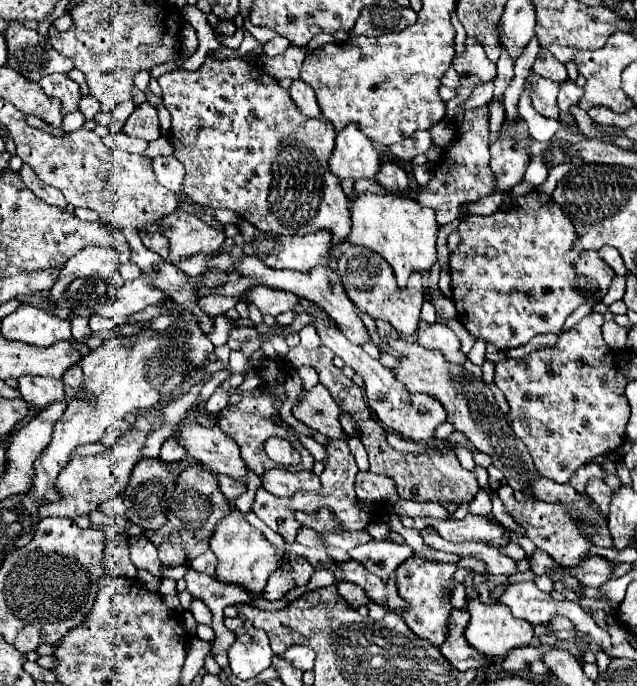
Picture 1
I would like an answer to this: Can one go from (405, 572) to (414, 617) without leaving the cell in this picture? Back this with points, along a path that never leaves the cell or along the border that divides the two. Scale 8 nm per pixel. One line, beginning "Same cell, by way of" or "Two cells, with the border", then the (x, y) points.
Same cell, by way of (400, 577), (405, 595), (416, 605), (412, 616)

